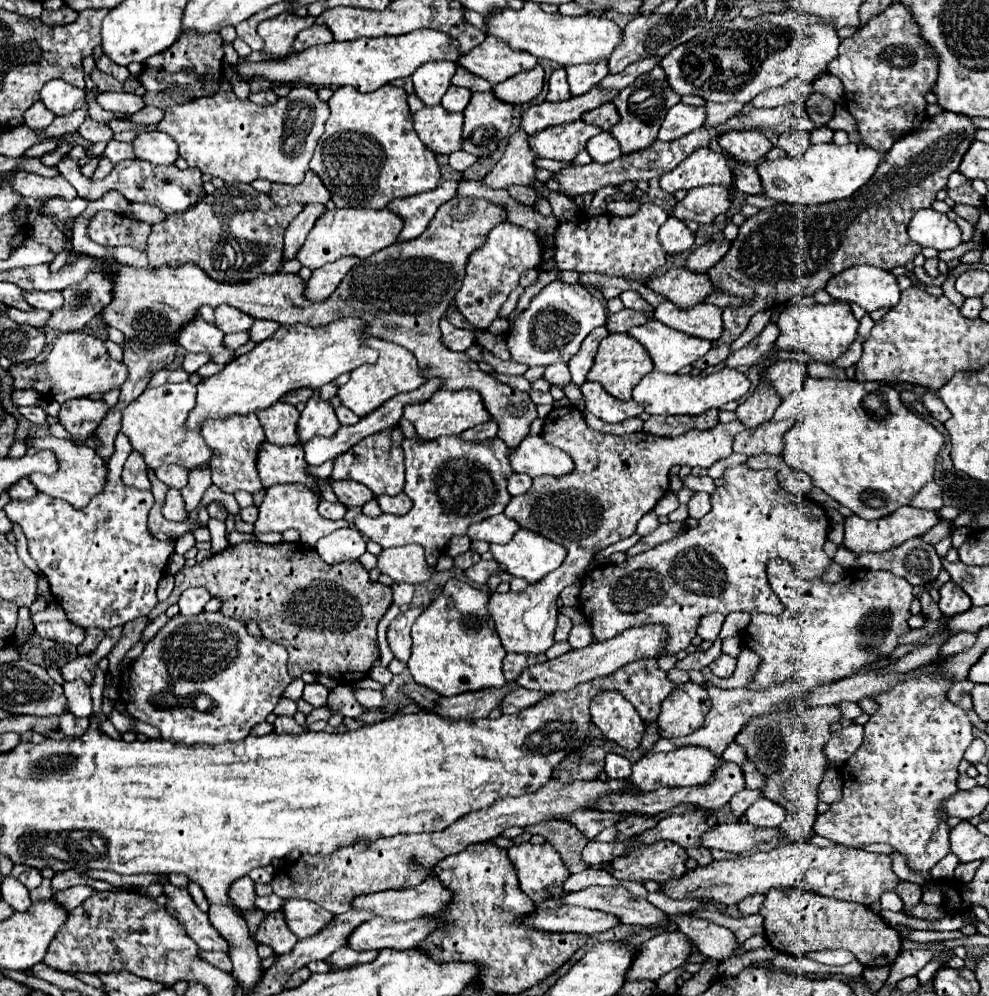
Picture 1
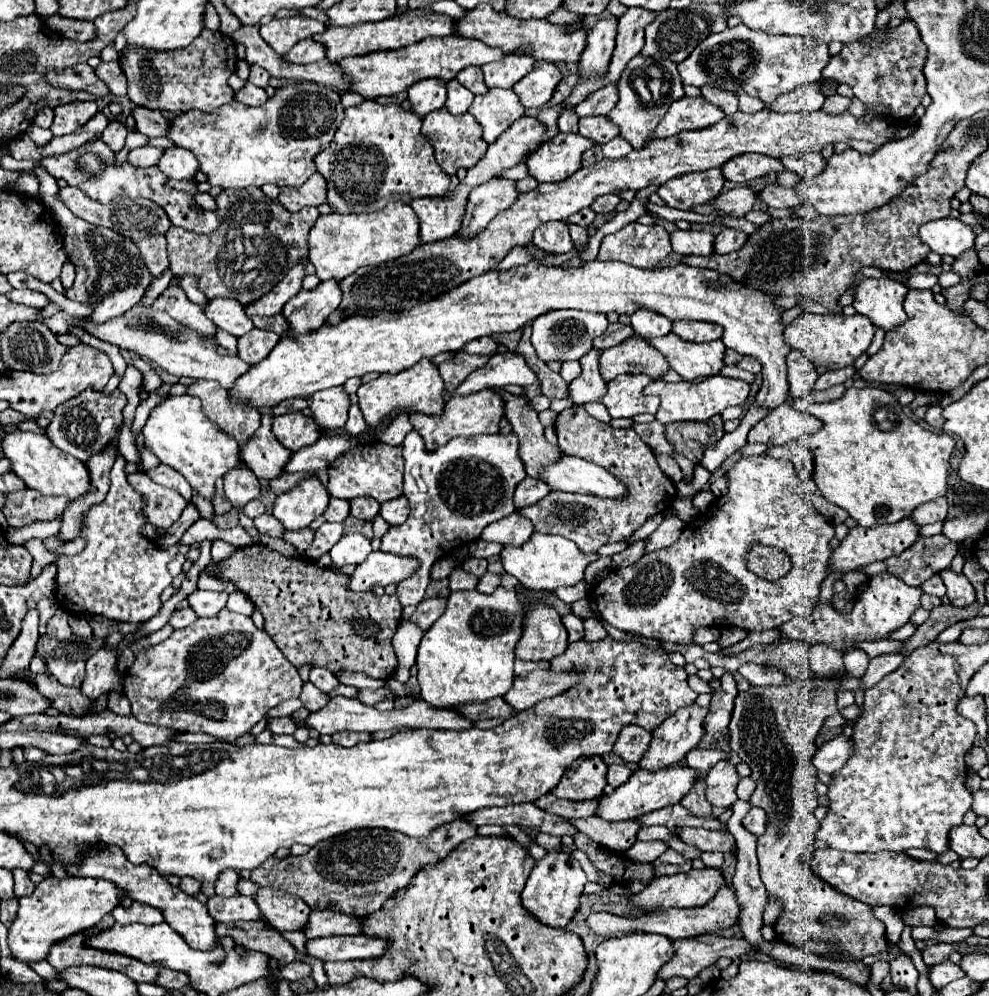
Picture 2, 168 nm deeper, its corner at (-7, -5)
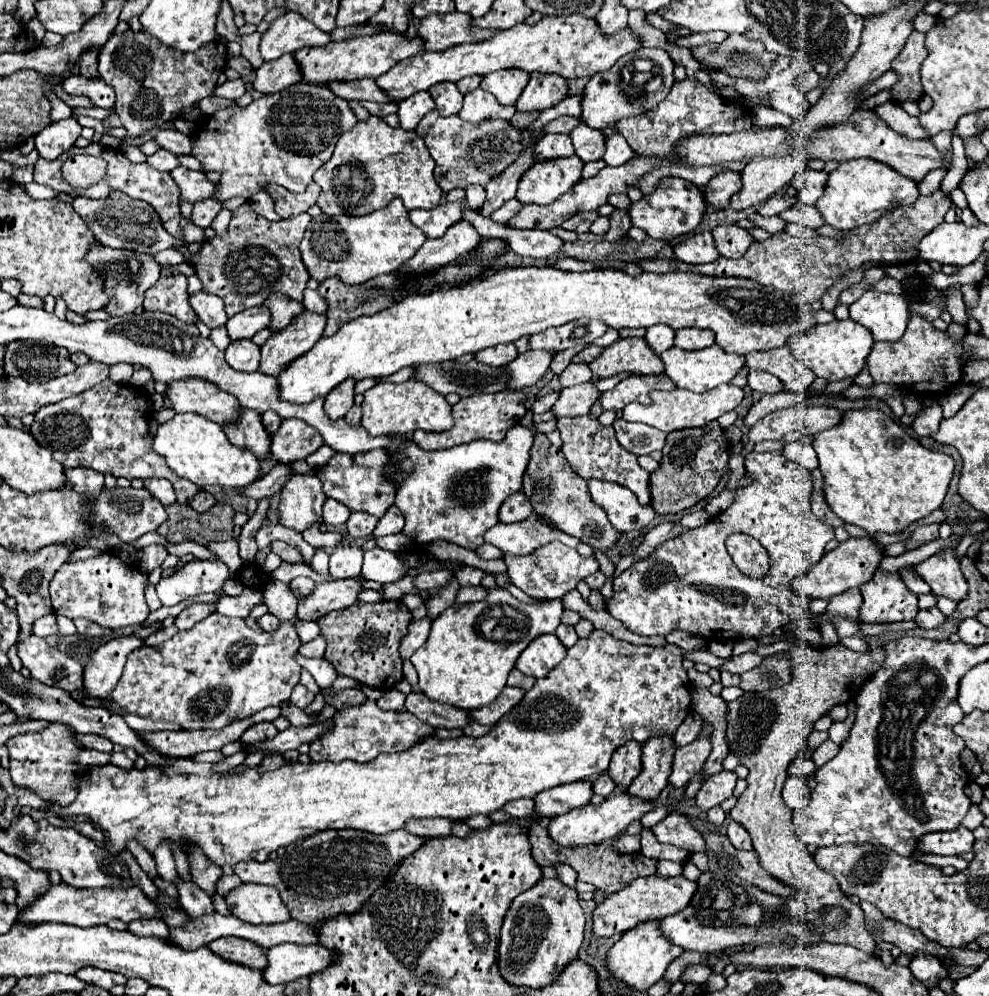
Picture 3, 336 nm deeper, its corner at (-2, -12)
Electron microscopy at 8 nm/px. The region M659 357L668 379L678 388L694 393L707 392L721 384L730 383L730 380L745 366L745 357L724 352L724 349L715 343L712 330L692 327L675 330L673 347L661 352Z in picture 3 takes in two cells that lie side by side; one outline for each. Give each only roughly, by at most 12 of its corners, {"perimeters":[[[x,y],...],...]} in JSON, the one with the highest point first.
{"perimeters":[[[675,330],[674,345],[681,350],[703,350],[715,344],[712,330]],[[717,343],[673,346],[659,357],[678,388],[707,392],[730,383],[745,357]]]}

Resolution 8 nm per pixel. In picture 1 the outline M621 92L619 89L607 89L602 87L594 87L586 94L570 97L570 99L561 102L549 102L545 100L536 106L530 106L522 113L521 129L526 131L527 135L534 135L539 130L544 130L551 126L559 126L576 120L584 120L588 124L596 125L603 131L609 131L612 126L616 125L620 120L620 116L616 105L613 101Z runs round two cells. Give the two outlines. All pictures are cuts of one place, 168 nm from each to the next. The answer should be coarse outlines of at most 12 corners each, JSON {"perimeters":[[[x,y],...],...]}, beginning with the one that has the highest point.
{"perimeters":[[[594,87],[561,102],[545,100],[522,113],[527,135],[582,119],[619,89]],[[608,102],[584,114],[581,120],[609,131],[620,116]]]}

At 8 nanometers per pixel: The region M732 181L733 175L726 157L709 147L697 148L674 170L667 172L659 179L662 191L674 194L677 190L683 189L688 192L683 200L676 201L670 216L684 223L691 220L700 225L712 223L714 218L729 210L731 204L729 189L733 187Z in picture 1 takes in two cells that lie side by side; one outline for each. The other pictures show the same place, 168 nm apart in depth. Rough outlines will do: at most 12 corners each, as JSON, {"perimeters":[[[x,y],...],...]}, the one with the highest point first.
{"perimeters":[[[691,152],[660,179],[674,194],[699,186],[733,187],[723,154]],[[690,189],[670,216],[710,224],[729,210],[729,189]]]}

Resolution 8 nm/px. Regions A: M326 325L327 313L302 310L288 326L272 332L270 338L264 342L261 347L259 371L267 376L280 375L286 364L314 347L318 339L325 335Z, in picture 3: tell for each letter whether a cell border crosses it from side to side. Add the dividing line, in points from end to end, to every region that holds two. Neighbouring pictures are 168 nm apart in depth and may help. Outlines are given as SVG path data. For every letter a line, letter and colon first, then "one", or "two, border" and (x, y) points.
A: one

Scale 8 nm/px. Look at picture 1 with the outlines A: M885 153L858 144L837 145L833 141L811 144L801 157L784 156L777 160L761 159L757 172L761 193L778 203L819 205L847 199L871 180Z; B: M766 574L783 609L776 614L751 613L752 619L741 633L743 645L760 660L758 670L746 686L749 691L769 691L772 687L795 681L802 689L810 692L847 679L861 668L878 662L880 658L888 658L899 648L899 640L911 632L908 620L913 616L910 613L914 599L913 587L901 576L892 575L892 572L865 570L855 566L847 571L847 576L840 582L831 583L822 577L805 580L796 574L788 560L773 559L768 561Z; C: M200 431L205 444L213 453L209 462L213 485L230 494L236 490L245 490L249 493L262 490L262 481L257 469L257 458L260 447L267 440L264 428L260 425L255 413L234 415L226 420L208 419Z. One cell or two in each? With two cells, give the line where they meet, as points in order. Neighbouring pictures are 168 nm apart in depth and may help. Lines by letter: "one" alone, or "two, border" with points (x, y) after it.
A: one
B: one
C: one

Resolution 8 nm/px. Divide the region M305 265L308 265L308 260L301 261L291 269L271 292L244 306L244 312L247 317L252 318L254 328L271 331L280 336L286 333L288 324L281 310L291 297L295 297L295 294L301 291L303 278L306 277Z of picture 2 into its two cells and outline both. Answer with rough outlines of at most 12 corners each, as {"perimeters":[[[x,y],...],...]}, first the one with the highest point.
{"perimeters":[[[301,261],[271,292],[244,306],[247,317],[271,317],[301,291]],[[281,313],[252,318],[254,328],[282,336],[288,324]]]}

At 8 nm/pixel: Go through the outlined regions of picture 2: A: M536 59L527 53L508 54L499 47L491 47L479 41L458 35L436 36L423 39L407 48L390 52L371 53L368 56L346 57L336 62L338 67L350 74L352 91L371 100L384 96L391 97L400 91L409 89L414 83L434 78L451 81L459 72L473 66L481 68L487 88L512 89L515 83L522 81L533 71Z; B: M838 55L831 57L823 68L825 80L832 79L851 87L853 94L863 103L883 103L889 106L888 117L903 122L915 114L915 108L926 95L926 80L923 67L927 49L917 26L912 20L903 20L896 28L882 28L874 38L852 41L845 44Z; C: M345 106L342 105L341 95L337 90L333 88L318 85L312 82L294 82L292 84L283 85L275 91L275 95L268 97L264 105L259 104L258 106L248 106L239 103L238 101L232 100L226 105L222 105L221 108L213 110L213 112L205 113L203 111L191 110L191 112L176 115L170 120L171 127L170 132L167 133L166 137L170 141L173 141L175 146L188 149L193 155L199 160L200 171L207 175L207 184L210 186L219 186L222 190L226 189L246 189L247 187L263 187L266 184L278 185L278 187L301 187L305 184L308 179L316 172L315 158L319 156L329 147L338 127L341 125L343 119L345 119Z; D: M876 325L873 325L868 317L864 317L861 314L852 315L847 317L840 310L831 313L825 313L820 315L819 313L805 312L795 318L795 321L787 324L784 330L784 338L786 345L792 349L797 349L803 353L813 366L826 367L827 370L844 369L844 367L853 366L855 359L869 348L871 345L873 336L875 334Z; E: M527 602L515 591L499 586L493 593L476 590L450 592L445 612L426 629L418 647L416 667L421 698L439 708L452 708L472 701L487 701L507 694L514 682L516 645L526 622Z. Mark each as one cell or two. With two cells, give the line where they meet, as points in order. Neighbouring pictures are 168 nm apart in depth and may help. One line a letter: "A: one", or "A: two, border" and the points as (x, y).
A: two, border (507, 53), (500, 60), (487, 62), (479, 67)
B: one
C: one
D: one
E: one

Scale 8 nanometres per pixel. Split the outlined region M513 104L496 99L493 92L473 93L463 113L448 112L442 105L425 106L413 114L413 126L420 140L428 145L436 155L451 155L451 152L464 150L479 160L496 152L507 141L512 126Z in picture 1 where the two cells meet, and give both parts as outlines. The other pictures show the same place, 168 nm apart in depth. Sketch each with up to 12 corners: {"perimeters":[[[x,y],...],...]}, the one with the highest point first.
{"perimeters":[[[473,93],[461,149],[479,160],[507,141],[513,104]],[[442,105],[413,114],[420,140],[436,155],[461,150],[463,113]]]}

